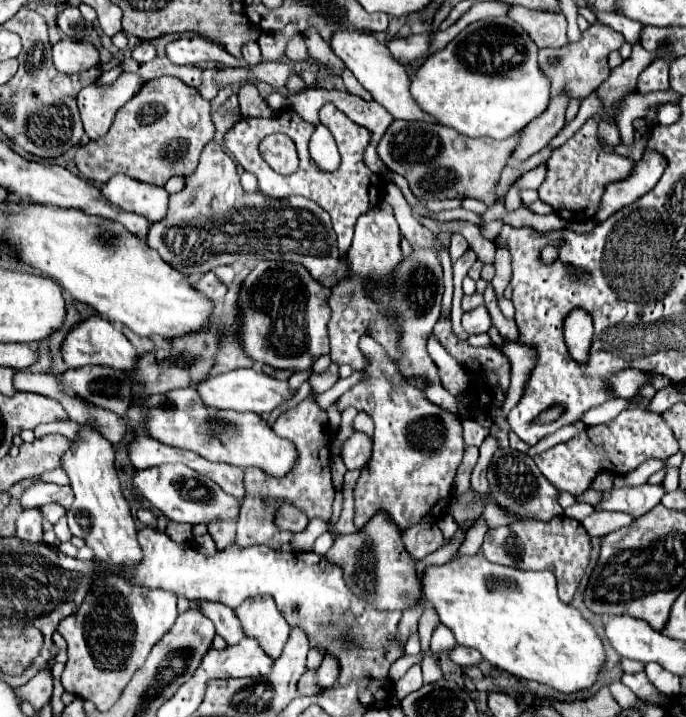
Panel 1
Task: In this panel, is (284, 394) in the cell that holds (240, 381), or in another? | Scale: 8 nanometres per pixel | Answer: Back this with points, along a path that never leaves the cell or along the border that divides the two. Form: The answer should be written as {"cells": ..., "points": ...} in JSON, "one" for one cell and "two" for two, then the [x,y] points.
{"cells":"one","points":[[270,384]]}

